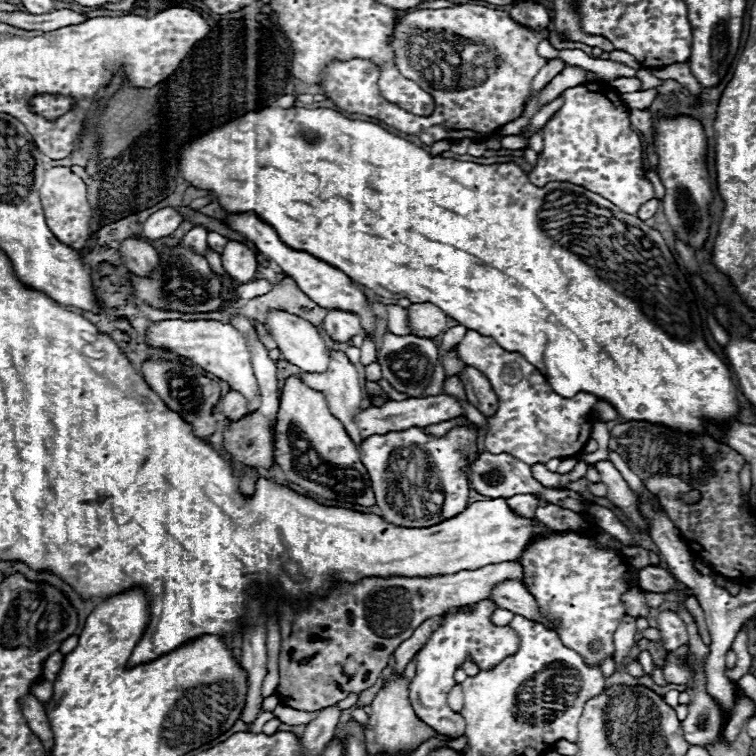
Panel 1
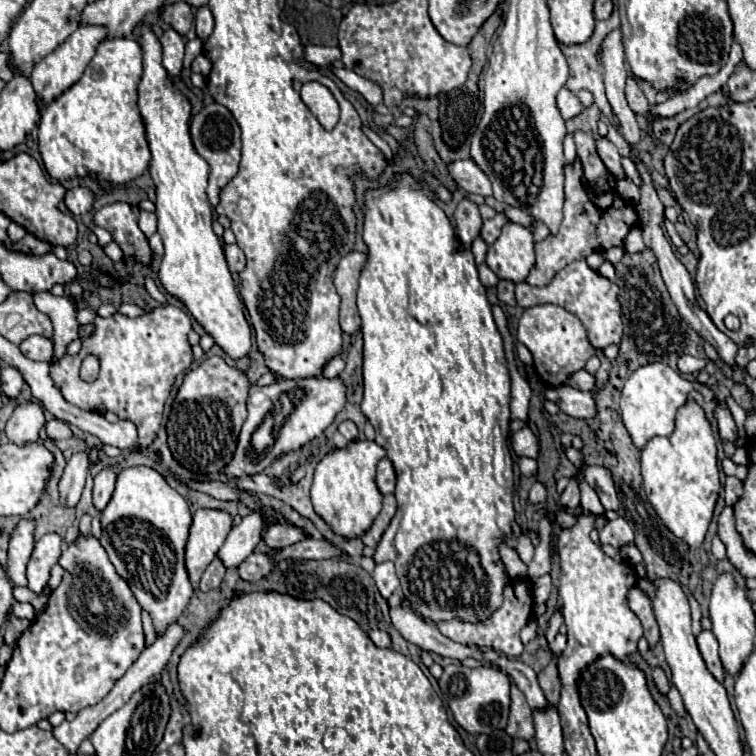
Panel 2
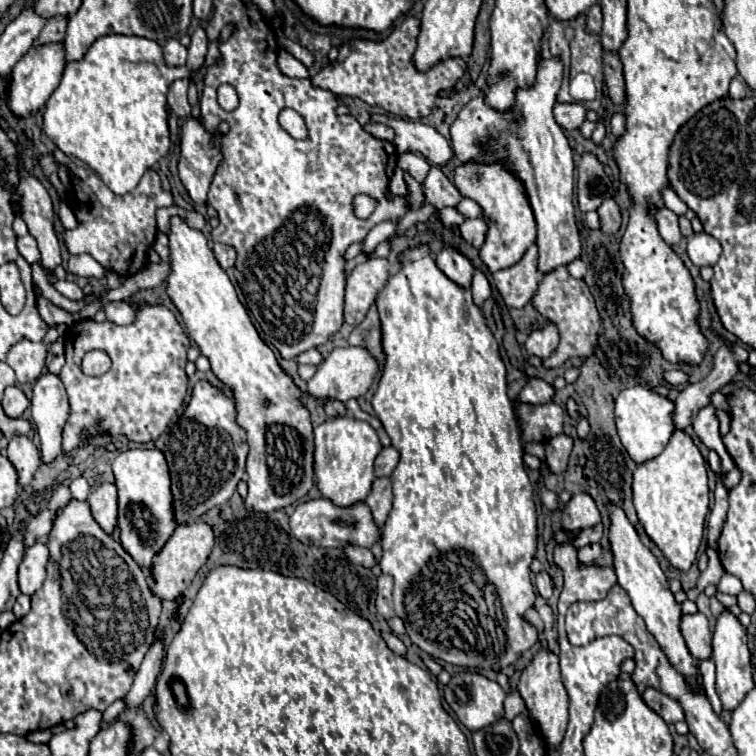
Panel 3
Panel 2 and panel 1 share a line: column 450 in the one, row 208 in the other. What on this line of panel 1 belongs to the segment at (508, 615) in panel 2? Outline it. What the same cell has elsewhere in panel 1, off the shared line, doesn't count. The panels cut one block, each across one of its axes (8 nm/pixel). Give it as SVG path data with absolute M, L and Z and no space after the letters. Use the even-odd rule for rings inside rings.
M590 82L562 92L564 104L544 126L544 156L538 160L538 172L530 172L534 186L548 182L572 182L600 194L622 212L636 216L640 206L654 198L650 180L644 176L644 156L640 136L632 130L628 108L620 92L608 82Z

